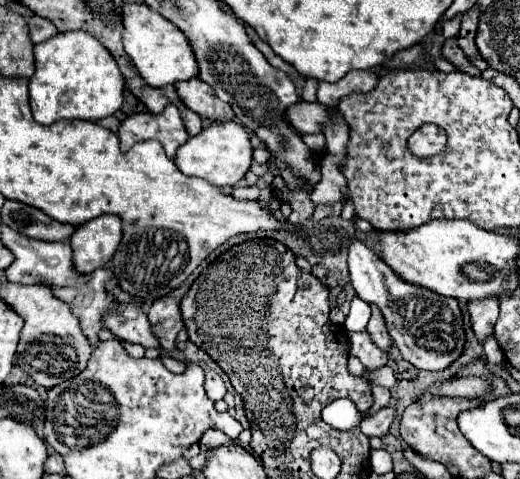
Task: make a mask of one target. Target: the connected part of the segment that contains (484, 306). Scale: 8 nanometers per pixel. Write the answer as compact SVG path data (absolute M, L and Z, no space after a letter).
M482 298L480 302L468 302L468 310L476 338L482 342L486 336L492 334L492 326L498 320L498 298Z

